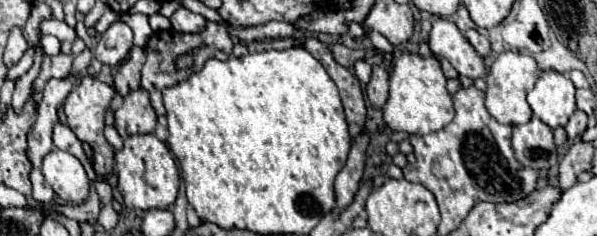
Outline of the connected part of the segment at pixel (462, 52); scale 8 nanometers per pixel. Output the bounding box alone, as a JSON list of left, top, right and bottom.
[428,18,486,80]

